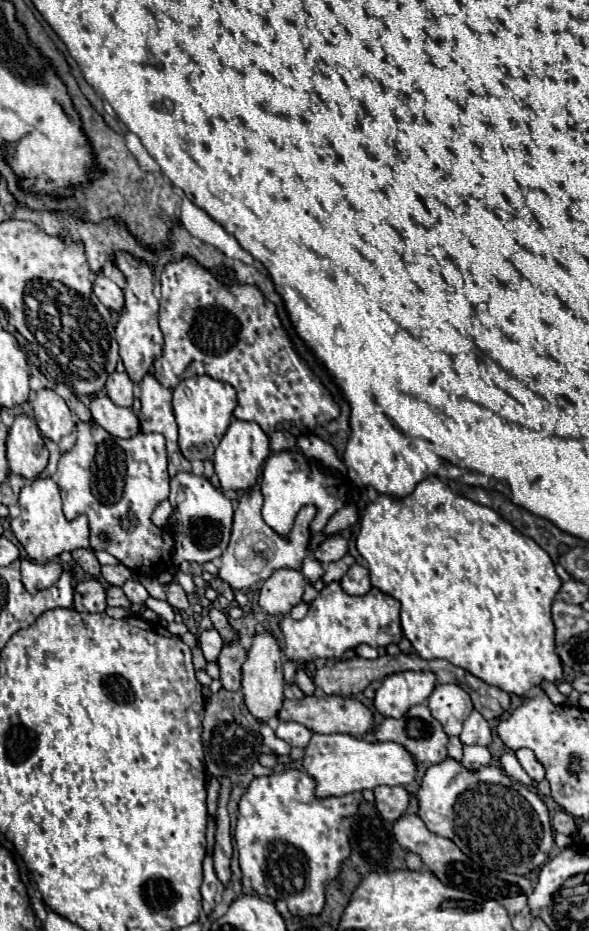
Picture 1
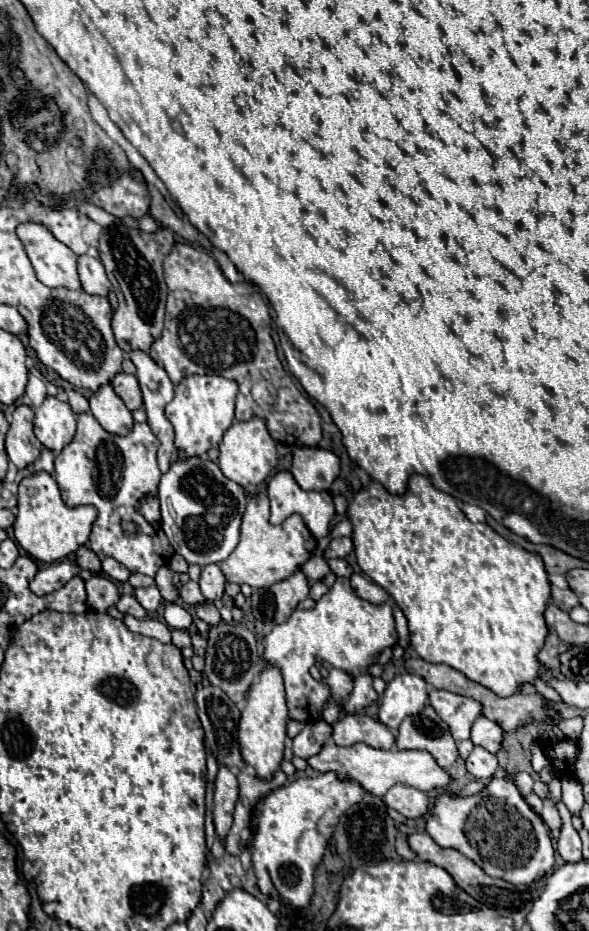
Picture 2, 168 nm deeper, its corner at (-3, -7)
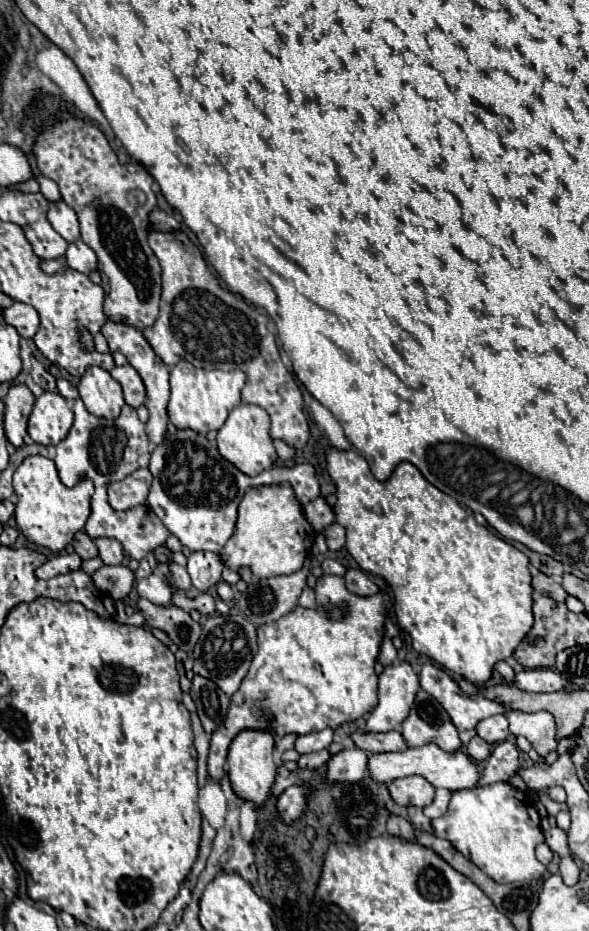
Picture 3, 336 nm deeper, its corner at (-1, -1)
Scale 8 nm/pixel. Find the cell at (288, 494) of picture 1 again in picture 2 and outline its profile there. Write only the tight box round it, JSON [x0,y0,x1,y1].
[271,472,335,540]

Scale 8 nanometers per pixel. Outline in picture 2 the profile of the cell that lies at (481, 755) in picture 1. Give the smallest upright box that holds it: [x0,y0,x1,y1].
[465,746,497,782]

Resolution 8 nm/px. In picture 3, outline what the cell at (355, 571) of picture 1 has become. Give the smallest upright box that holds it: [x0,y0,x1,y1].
[345,570,379,596]

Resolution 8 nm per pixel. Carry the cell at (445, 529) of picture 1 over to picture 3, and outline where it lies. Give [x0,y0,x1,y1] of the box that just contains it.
[327,450,533,684]

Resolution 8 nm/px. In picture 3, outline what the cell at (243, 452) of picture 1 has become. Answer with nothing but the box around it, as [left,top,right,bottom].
[217,404,277,476]

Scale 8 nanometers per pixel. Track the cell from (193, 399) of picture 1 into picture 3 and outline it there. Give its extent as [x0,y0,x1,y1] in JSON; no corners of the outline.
[167,362,245,434]

